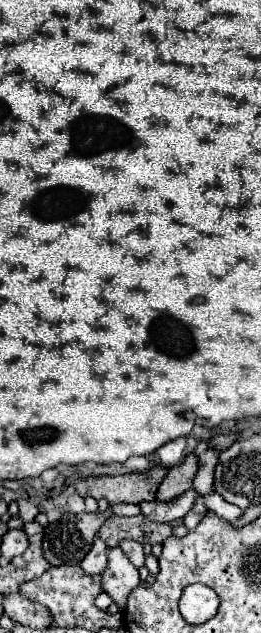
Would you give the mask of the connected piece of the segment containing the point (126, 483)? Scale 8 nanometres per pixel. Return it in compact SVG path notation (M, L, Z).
M155 466L147 472L137 472L137 474L85 478L77 482L77 494L83 498L93 496L95 500L107 500L111 506L153 502L155 492L165 476L167 476L167 468Z

